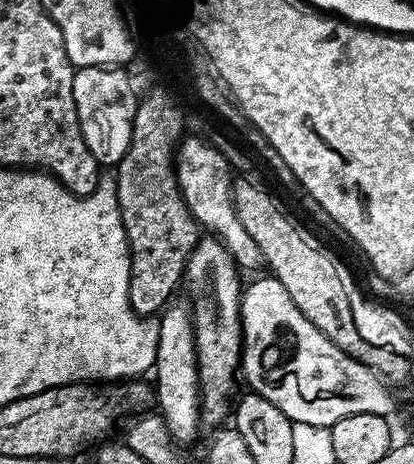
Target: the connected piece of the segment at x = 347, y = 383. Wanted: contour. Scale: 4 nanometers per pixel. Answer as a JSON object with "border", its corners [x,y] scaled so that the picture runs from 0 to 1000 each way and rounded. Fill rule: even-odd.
{"border":[[[640,597],[640,601],[618,601],[601,619],[597,612],[587,621],[580,638],[580,711],[589,724],[589,746],[585,750],[587,823],[592,817],[604,830],[599,834],[611,845],[628,849],[633,856],[647,860],[647,864],[657,864],[708,912],[768,916],[771,920],[797,925],[809,912],[826,907],[826,899],[855,899],[865,890],[894,890],[896,894],[937,899],[944,897],[944,886],[954,881],[957,860],[947,853],[949,836],[930,819],[920,817],[908,802],[896,800],[882,782],[865,778],[855,769],[845,769],[826,752],[816,752],[816,744],[807,744],[807,735],[797,735],[797,726],[787,726],[787,718],[778,718],[766,705],[749,700],[749,692],[739,692],[739,683],[729,679],[729,666],[720,666],[720,657],[710,657],[710,649],[700,649],[700,631],[691,631],[691,621],[681,614],[681,606]]]}

